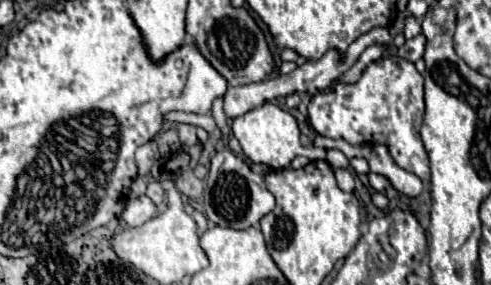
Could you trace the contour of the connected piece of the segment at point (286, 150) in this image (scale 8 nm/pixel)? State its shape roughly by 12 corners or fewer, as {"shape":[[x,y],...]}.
{"shape":[[273,104],[231,124],[243,154],[273,170],[321,150],[301,146],[297,120]]}

